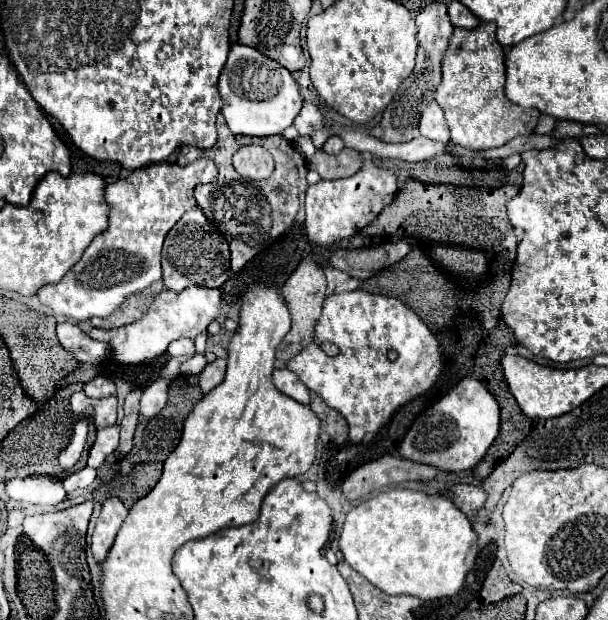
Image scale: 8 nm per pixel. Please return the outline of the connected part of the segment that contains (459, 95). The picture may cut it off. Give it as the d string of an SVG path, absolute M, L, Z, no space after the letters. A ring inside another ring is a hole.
M482 22L474 30L454 28L442 60L442 82L434 94L444 110L452 142L472 150L486 150L502 146L516 136L534 132L540 116L538 110L532 110L530 114L512 104L504 94L504 84L504 48L496 42L496 24Z

